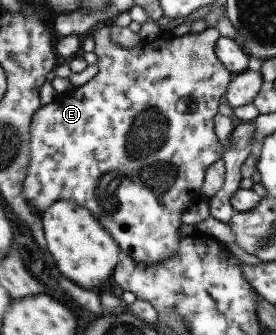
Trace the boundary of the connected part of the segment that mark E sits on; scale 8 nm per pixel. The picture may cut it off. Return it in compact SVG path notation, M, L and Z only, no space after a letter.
M107 23L99 26L98 28L92 30L89 34L94 37L94 41L96 41L95 54L98 56L98 74L90 79L87 83L80 85L77 88L71 87L67 92L57 94L51 103L47 105L42 105L42 108L39 111L36 111L35 120L32 121L31 126L31 134L32 134L32 162L28 165L27 178L23 185L23 198L25 202L28 202L28 205L34 209L35 211L42 213L46 210L50 209L50 206L56 204L59 201L71 201L76 205L82 206L87 210L90 210L96 218L98 218L98 222L106 228L107 232L115 239L115 242L120 245L122 254L128 254L128 256L132 256L136 262L144 262L144 264L148 264L148 266L158 266L158 264L162 264L162 262L166 263L166 260L172 260L172 258L176 258L178 256L178 250L180 250L181 241L183 240L182 232L180 232L180 228L184 226L184 211L188 210L190 206L196 206L196 202L200 202L201 200L206 200L205 194L203 192L204 184L207 180L208 170L211 169L212 164L215 162L223 161L223 156L225 152L225 148L220 142L220 138L218 138L218 134L216 134L215 130L215 118L218 116L218 112L220 112L220 104L222 104L222 96L227 94L228 86L230 86L230 82L232 82L232 78L235 76L231 70L228 70L228 67L220 60L219 54L216 53L216 44L218 44L220 37L222 37L222 33L219 29L219 26L215 27L207 27L201 32L194 33L188 32L181 37L174 36L171 41L161 41L156 39L154 42L146 42L141 43L134 48L128 48L128 50L124 50L124 48L120 48L118 44L114 44L112 42L112 38L110 38L110 29L112 29L112 23Z

